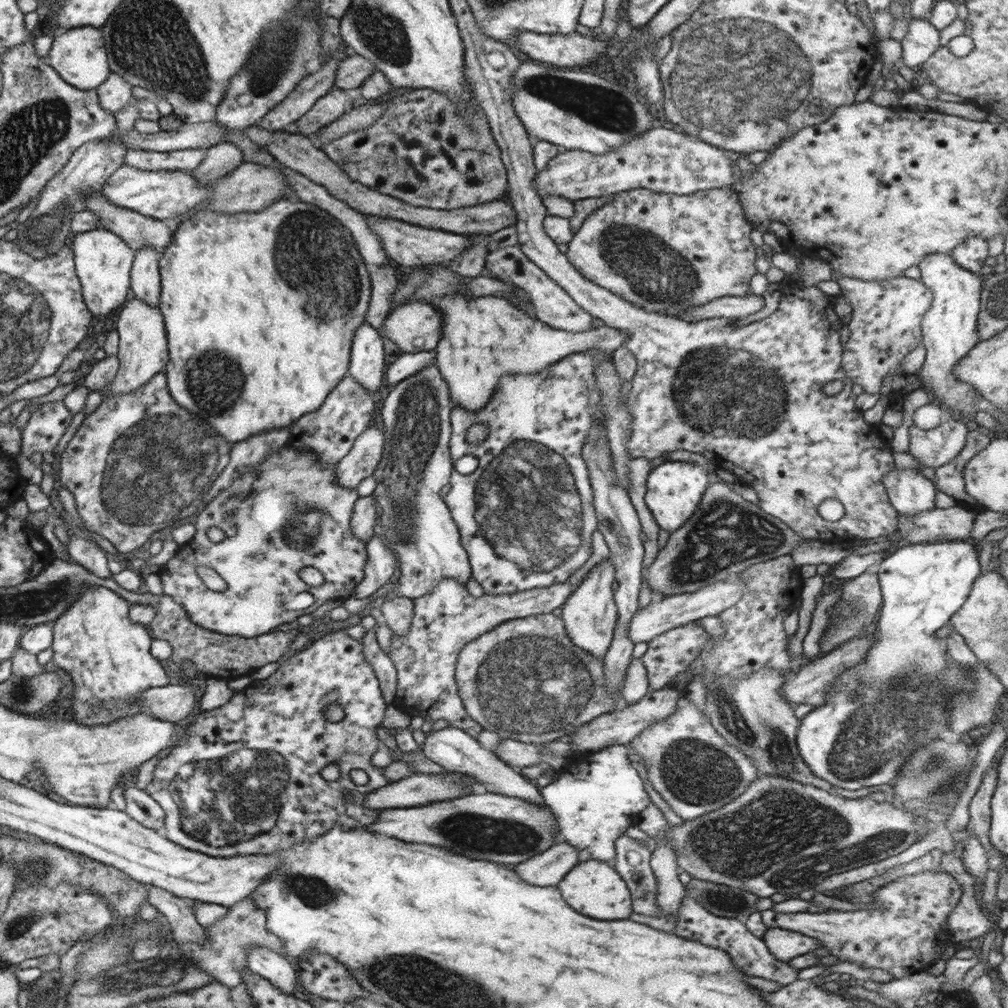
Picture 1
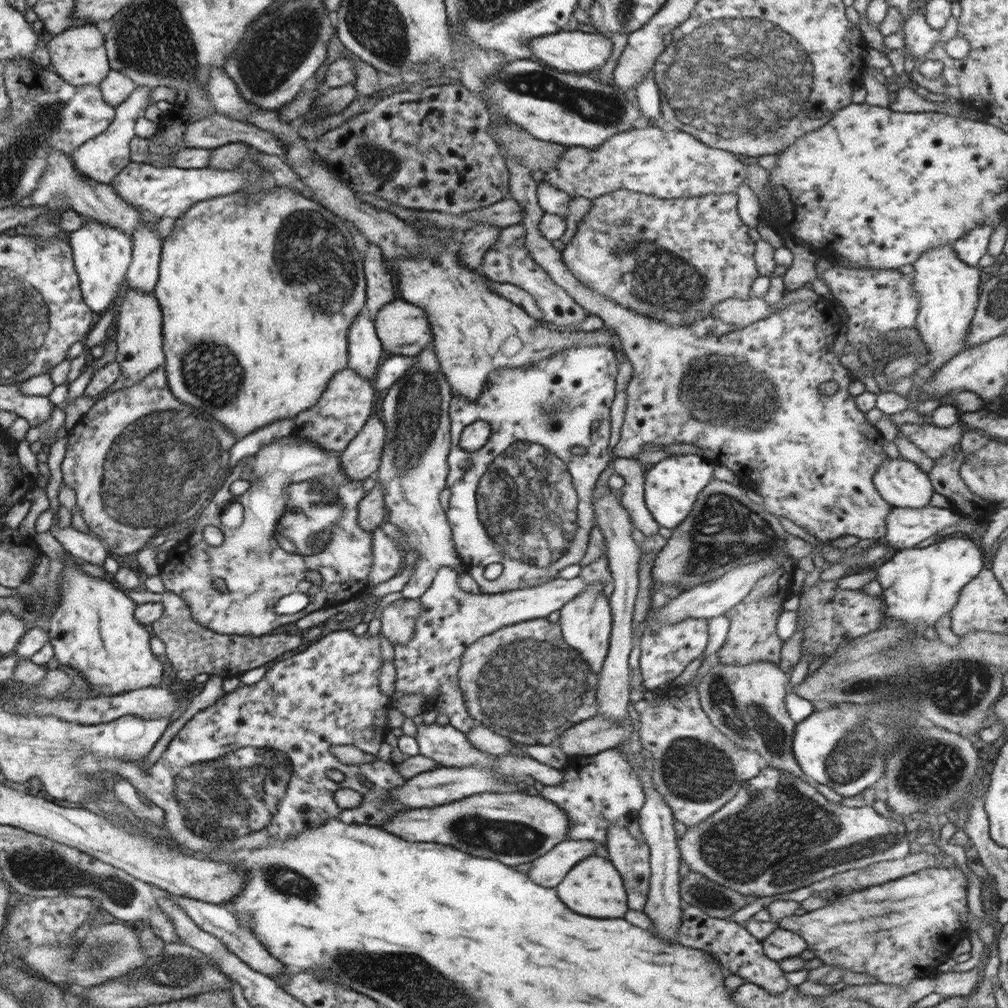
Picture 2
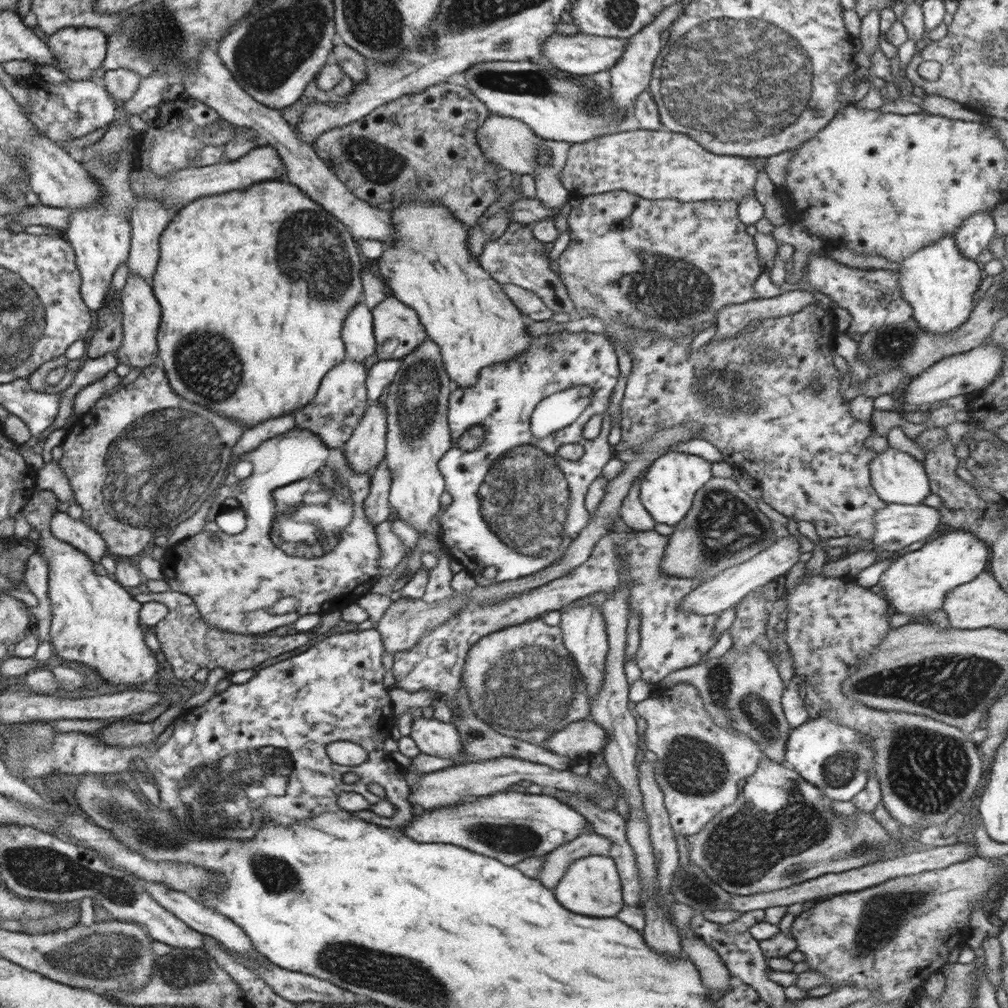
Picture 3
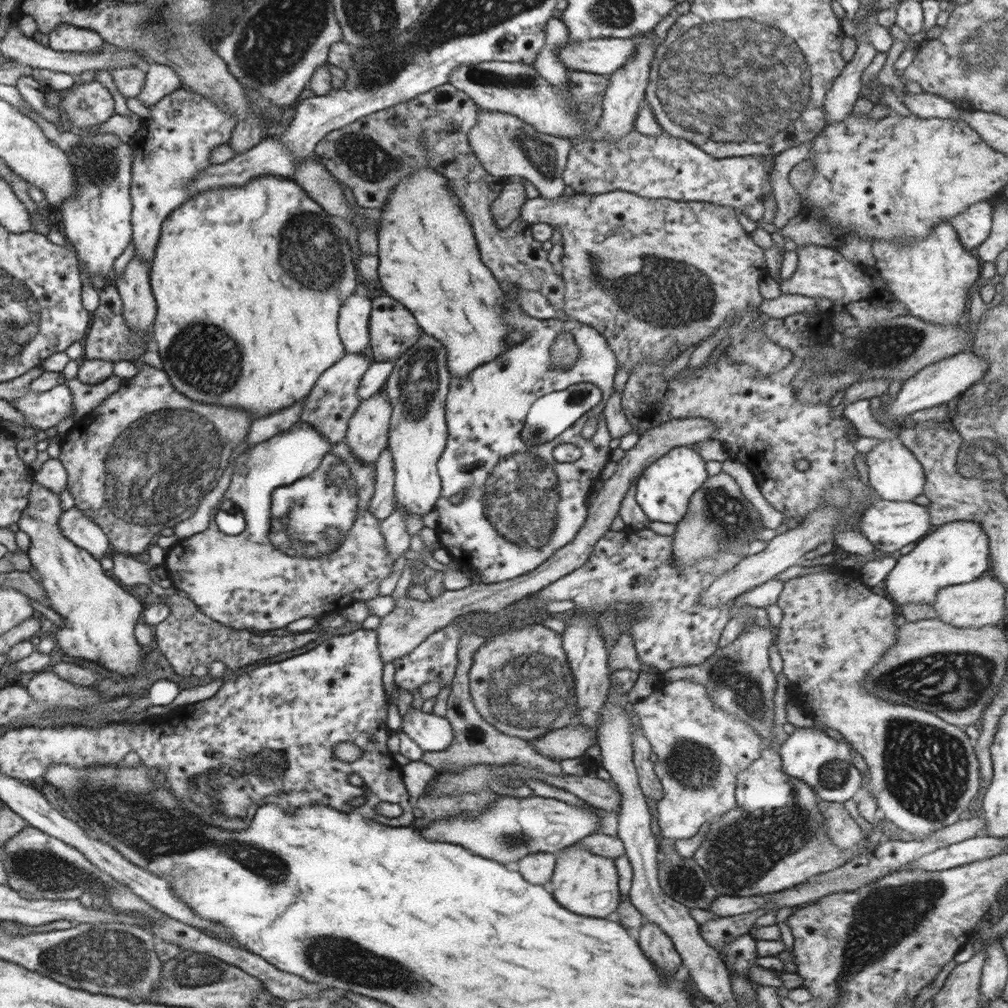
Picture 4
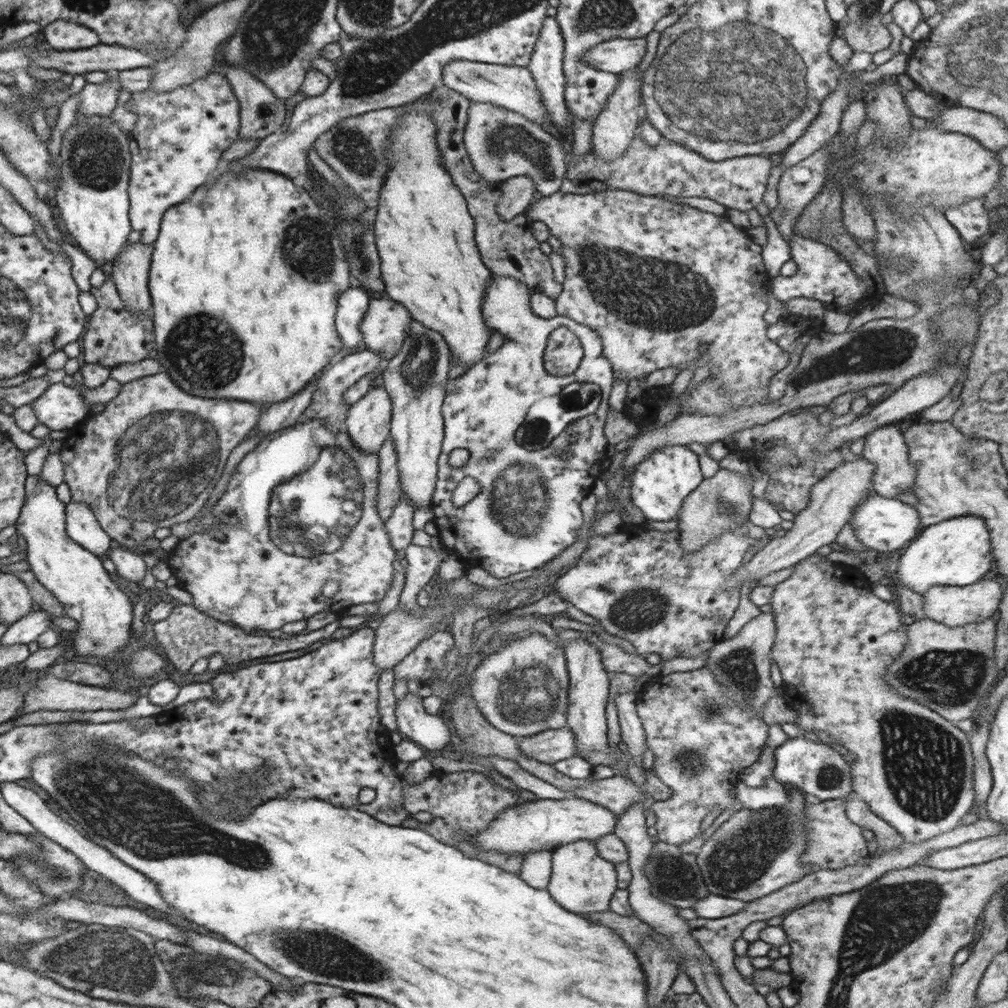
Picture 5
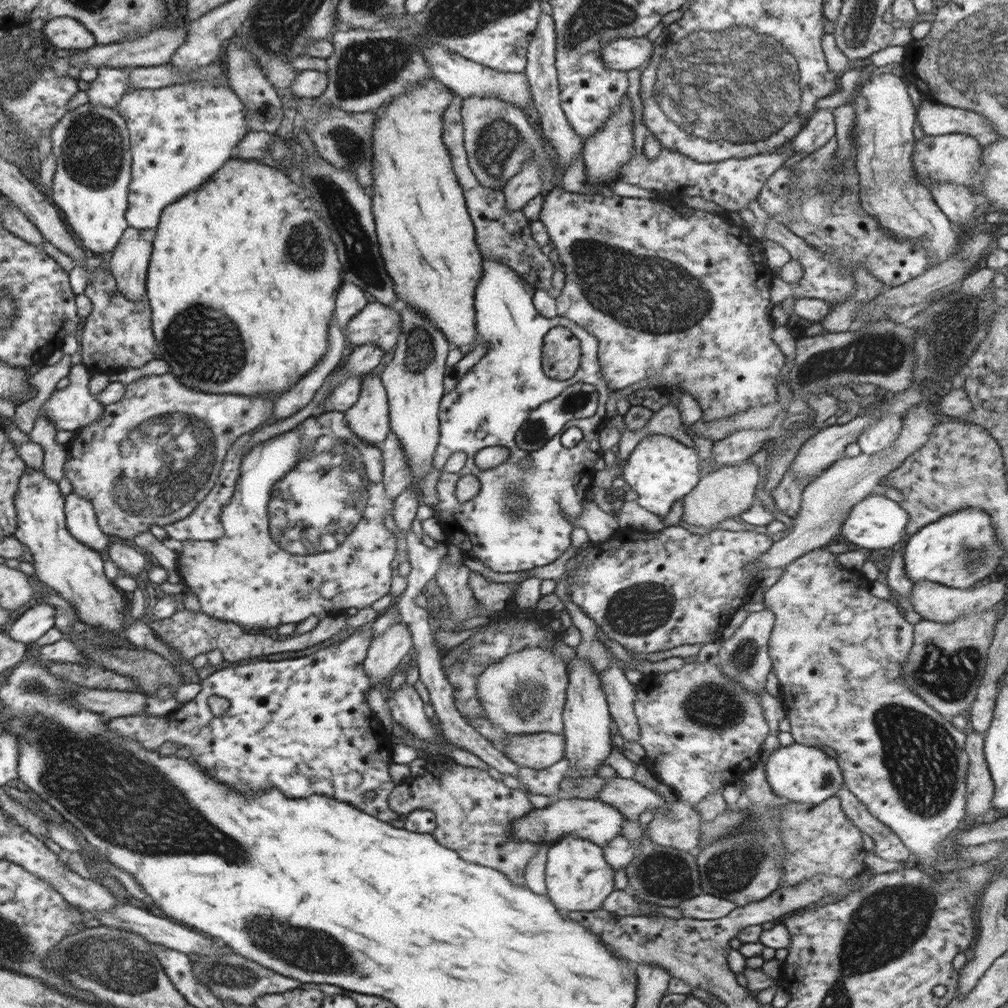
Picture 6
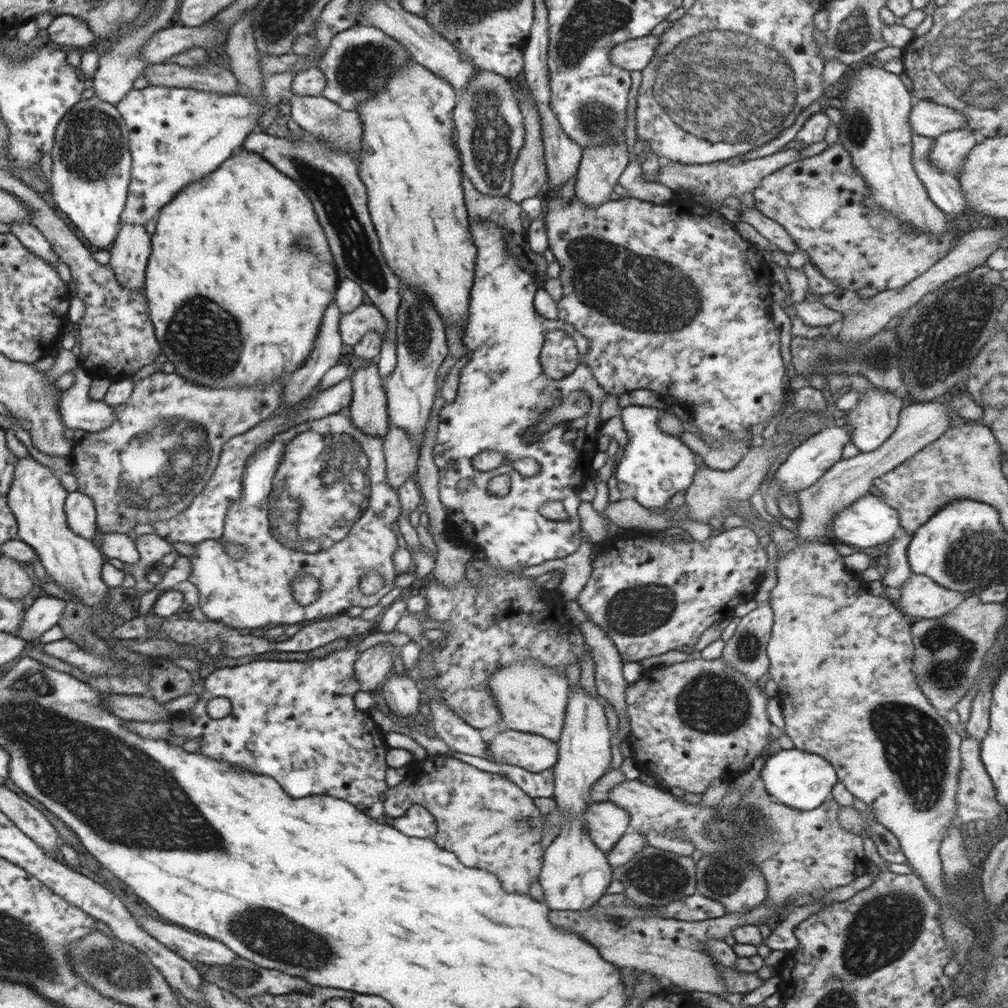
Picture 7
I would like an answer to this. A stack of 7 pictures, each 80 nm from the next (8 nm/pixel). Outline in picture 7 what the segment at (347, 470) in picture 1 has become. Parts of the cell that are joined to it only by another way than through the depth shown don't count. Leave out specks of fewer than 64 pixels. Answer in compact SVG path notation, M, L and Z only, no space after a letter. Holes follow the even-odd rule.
M377 361L361 364L349 379L352 383L352 400L348 413L354 426L366 434L384 437L390 425L387 396Z

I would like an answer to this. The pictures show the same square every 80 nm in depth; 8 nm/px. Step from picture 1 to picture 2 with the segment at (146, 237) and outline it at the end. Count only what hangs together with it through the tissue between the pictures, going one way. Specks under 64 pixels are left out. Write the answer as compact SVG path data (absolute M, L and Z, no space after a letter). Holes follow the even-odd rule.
M60 151L47 152L46 168L37 180L36 188L31 194L33 205L45 206L47 202L54 202L55 196L63 196L65 202L71 206L78 214L88 219L94 219L99 223L106 223L113 227L118 227L127 232L133 240L133 232L140 223L145 220L141 218L141 213L134 206L130 206L124 199L121 199L112 188L111 184L89 179L80 174L80 171L73 165L71 157L67 157Z

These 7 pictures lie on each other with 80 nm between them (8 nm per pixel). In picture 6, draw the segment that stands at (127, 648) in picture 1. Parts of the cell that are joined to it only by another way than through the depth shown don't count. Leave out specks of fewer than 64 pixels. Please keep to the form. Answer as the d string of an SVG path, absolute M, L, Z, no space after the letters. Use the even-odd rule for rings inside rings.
M26 468L24 476L20 478L18 492L14 496L16 501L17 530L12 535L21 544L30 550L33 556L36 574L40 581L46 583L50 588L58 592L66 602L70 602L76 610L78 619L90 626L102 628L104 634L108 632L112 635L122 636L124 628L125 601L122 594L116 589L114 583L105 575L105 556L104 554L80 544L76 538L68 532L65 523L65 498L60 493L58 483L48 480L41 469Z

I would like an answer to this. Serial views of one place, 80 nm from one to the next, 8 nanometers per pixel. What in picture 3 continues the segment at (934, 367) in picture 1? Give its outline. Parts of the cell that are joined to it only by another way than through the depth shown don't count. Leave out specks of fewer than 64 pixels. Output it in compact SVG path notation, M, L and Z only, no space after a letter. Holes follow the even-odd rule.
M946 235L936 242L919 248L898 263L897 287L902 298L913 310L913 318L933 335L947 335L955 331L975 307L978 286L984 270L977 261L966 258L957 247L955 235Z

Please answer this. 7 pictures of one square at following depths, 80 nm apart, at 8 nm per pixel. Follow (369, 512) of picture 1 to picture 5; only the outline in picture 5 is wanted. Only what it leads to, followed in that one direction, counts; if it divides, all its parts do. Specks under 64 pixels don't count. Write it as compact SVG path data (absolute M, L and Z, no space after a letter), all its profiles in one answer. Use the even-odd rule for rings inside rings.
M388 437L377 453L379 456L378 493L376 494L376 510L383 521L392 515L396 502L403 497L400 490L400 472L398 457L392 437Z

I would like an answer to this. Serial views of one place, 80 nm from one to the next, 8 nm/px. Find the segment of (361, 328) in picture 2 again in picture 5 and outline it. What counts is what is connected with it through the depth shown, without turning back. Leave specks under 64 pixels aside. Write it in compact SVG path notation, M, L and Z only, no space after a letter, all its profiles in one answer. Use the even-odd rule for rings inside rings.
M348 287L339 294L337 311L335 312L335 327L344 349L362 346L363 336L359 324L368 310L370 300L362 289Z

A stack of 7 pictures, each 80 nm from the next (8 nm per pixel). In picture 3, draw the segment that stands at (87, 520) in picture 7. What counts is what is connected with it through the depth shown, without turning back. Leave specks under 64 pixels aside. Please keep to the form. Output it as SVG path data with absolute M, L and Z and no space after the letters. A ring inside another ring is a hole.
M56 508L51 520L50 532L58 540L82 551L90 560L97 563L102 557L109 555L107 546L98 532L86 525L81 519L74 519Z

